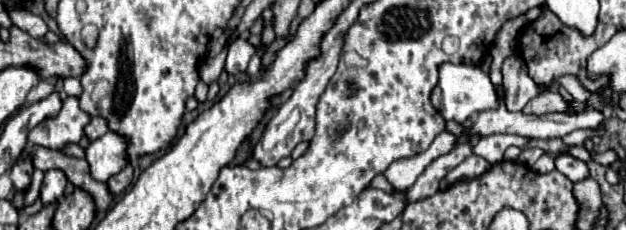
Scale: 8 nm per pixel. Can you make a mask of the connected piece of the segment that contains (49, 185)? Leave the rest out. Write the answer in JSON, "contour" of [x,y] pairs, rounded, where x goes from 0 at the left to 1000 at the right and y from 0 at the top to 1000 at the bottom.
{"contour":[[[77,739],[70,765],[70,791],[64,809],[64,870],[70,896],[96,870],[102,852],[102,809],[105,809],[105,765],[99,739]]]}

